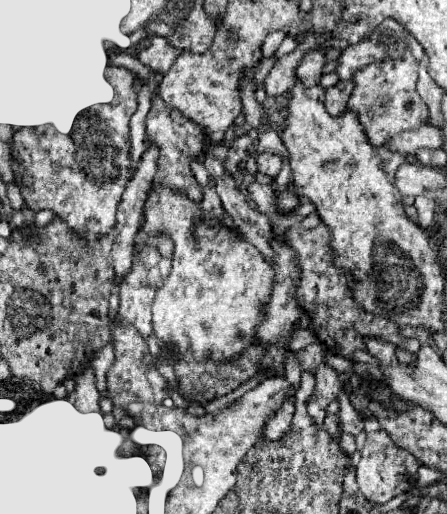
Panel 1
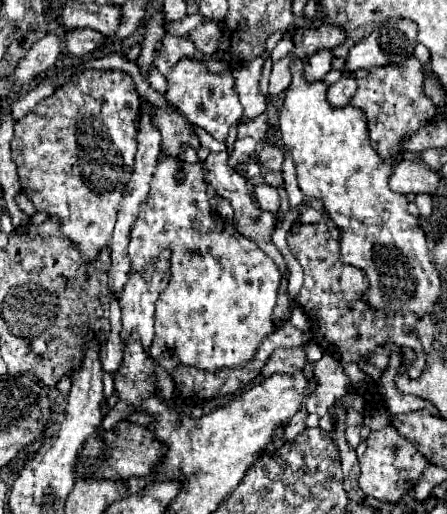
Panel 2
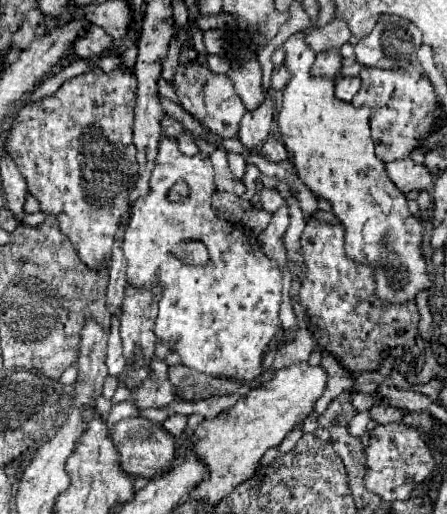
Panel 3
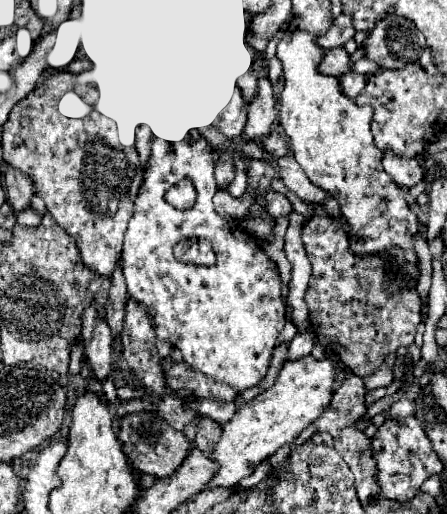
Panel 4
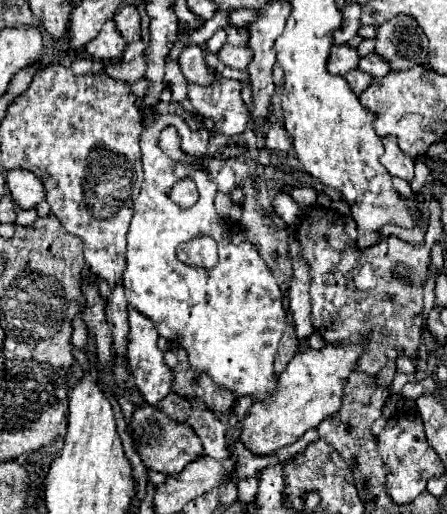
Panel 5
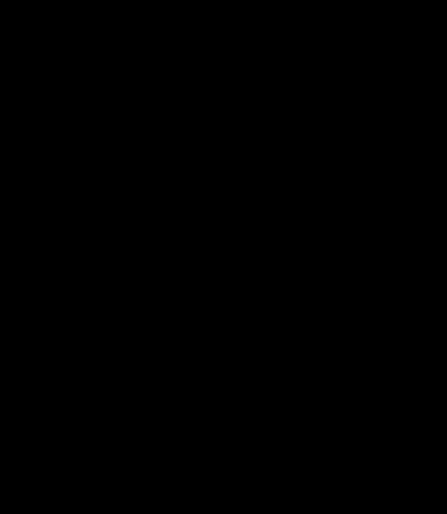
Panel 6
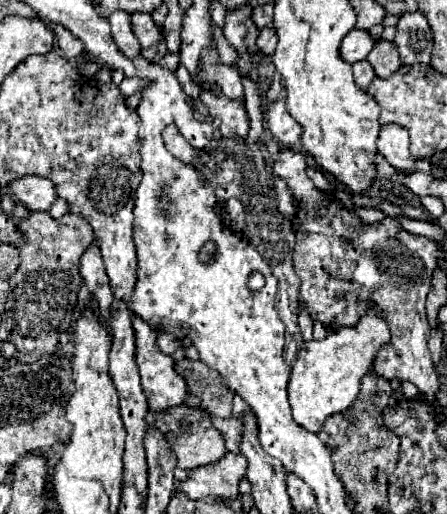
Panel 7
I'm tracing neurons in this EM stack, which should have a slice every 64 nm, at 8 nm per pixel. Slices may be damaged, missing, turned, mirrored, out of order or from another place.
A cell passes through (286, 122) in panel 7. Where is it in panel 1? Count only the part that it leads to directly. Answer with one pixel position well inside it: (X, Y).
(270, 164)

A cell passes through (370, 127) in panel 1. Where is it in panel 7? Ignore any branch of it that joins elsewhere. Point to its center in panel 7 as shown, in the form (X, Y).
(436, 110)

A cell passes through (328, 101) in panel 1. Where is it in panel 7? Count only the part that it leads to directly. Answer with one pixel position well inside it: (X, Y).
(363, 72)

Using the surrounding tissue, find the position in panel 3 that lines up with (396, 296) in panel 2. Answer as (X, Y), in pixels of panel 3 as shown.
(396, 296)

